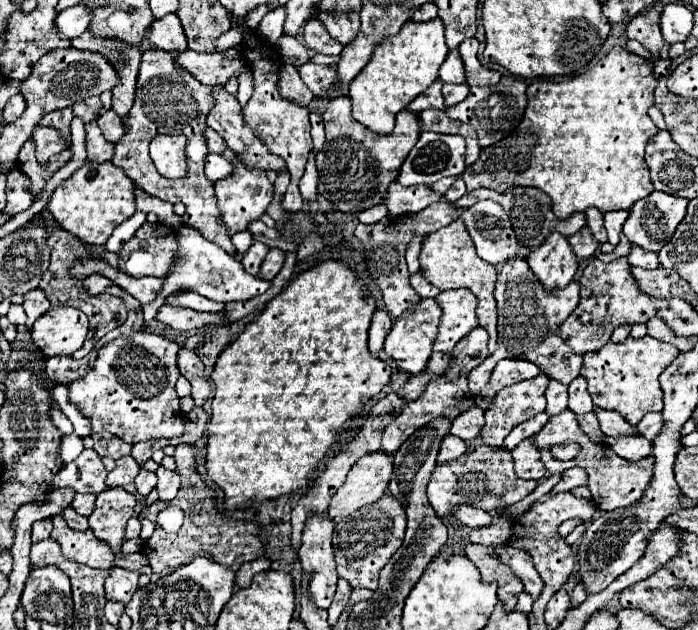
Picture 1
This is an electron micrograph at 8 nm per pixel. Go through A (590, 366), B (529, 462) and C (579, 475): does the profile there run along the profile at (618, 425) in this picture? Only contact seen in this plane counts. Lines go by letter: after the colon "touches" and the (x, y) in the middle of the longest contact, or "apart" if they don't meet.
A: touches (617, 413)
B: apart
C: apart

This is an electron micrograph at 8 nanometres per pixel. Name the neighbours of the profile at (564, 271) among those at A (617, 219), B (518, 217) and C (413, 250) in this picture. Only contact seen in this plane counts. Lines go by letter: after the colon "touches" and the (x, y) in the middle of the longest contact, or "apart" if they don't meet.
A: apart
B: touches (547, 237)
C: apart

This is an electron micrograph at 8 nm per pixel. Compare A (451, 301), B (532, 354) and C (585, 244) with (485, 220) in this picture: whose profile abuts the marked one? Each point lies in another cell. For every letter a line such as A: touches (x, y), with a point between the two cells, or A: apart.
A: apart
B: touches (510, 257)
C: apart

